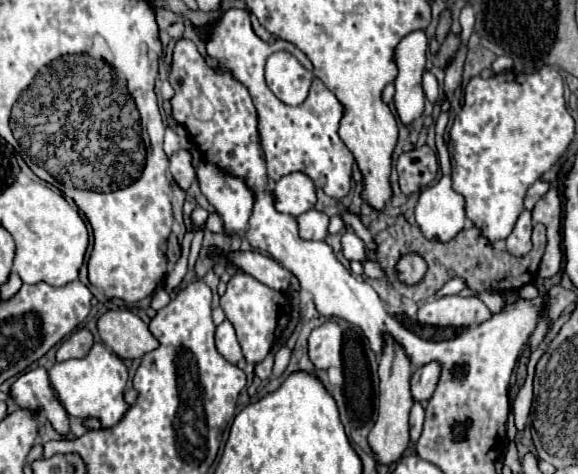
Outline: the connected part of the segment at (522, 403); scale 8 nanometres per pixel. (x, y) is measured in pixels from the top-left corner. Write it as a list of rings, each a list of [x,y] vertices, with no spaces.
[[[535,349],[535,351],[531,353],[529,365],[527,365],[525,385],[519,389],[519,393],[517,393],[517,397],[515,397],[515,425],[517,425],[517,429],[523,429],[523,423],[525,423],[527,417],[529,417],[531,401],[533,401],[533,375],[535,375],[535,365],[537,365],[537,361],[539,361],[539,357],[541,357],[543,353],[545,353],[543,349]]]

